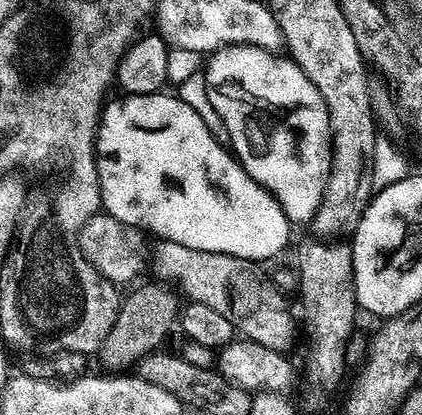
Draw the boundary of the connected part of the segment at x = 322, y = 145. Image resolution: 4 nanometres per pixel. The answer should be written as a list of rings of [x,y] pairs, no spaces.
[[[223,47],[223,49],[213,51],[207,56],[206,66],[203,68],[202,74],[204,76],[204,84],[208,90],[208,96],[210,97],[210,105],[214,105],[214,113],[217,119],[222,120],[228,130],[228,143],[231,150],[246,169],[246,173],[250,173],[250,177],[254,177],[254,181],[258,181],[258,185],[262,185],[279,201],[286,213],[289,224],[296,225],[296,223],[306,222],[307,219],[308,222],[315,220],[316,211],[319,209],[322,200],[324,200],[324,190],[326,189],[328,174],[330,173],[330,165],[332,164],[332,126],[328,120],[326,101],[322,101],[322,93],[318,93],[314,81],[310,81],[306,77],[306,73],[297,63],[293,63],[288,59],[284,61],[280,58],[282,57],[258,47]]]

